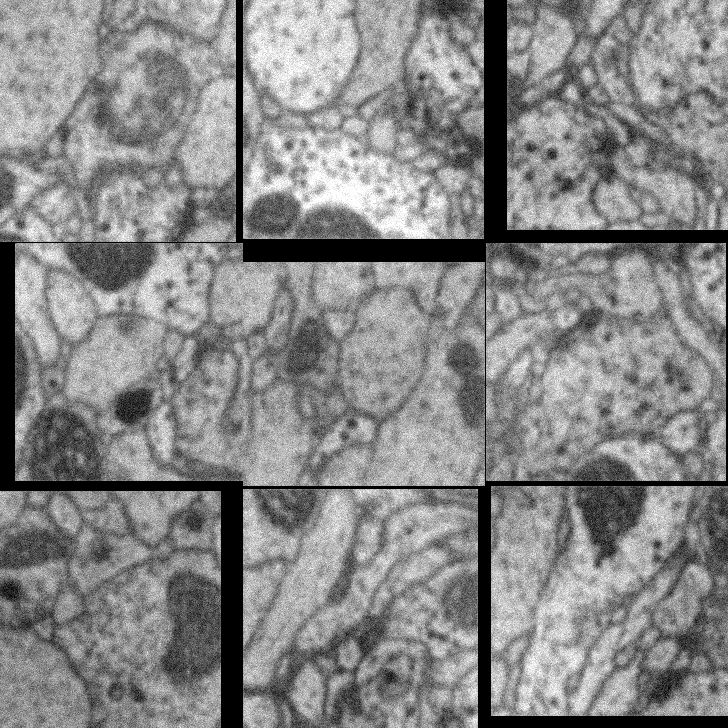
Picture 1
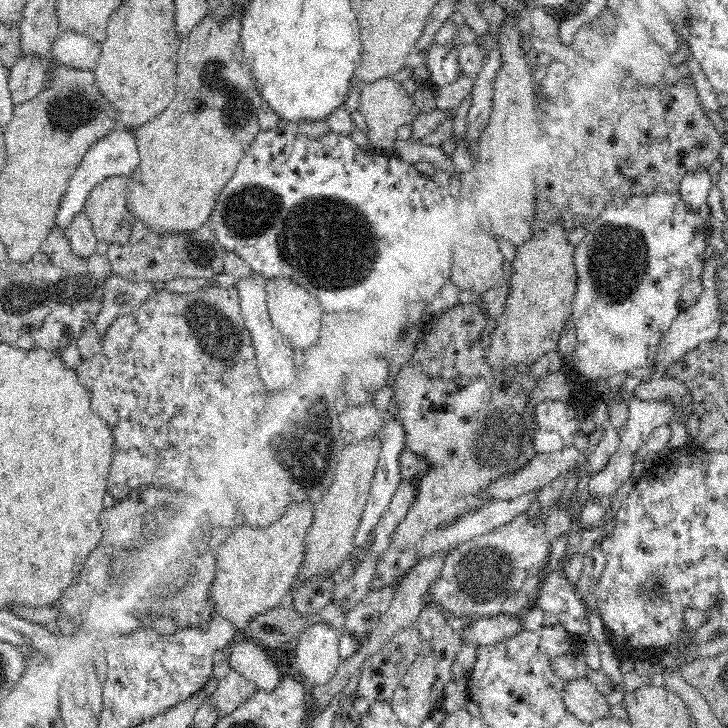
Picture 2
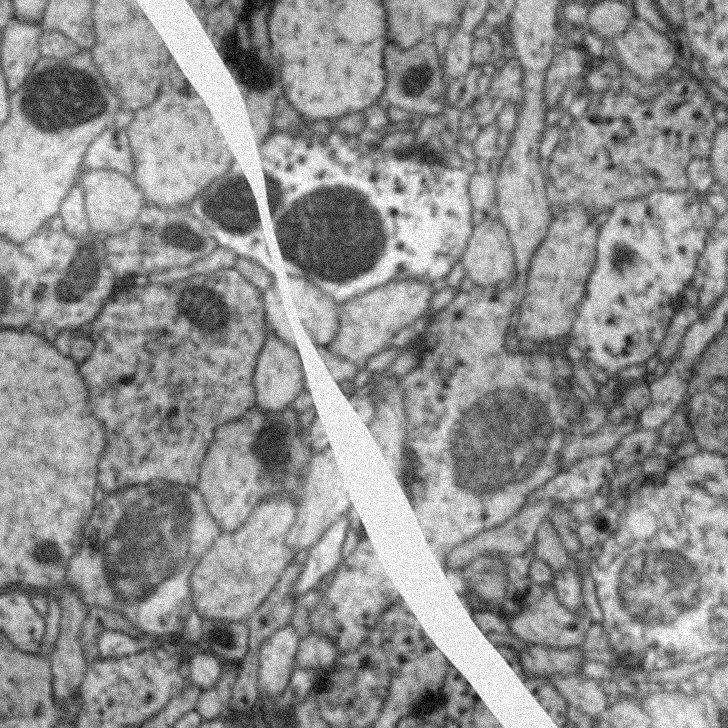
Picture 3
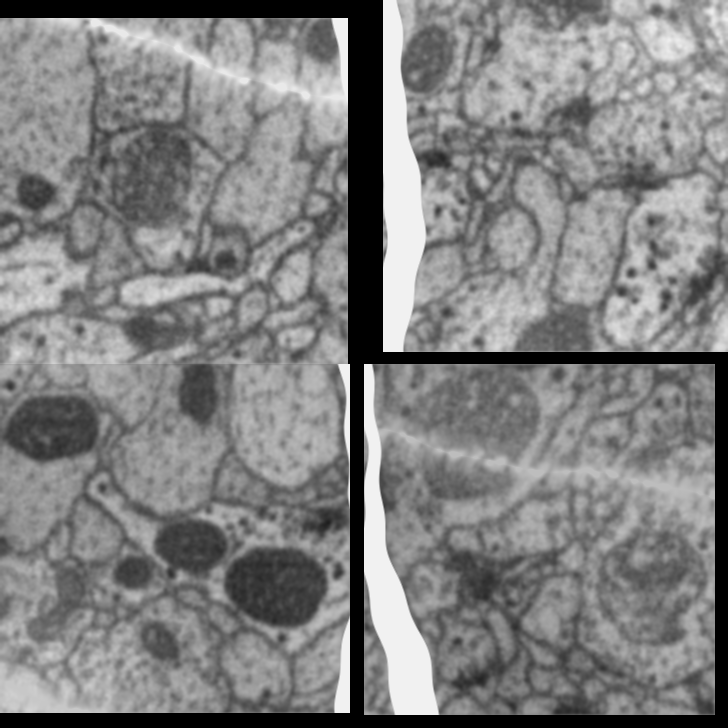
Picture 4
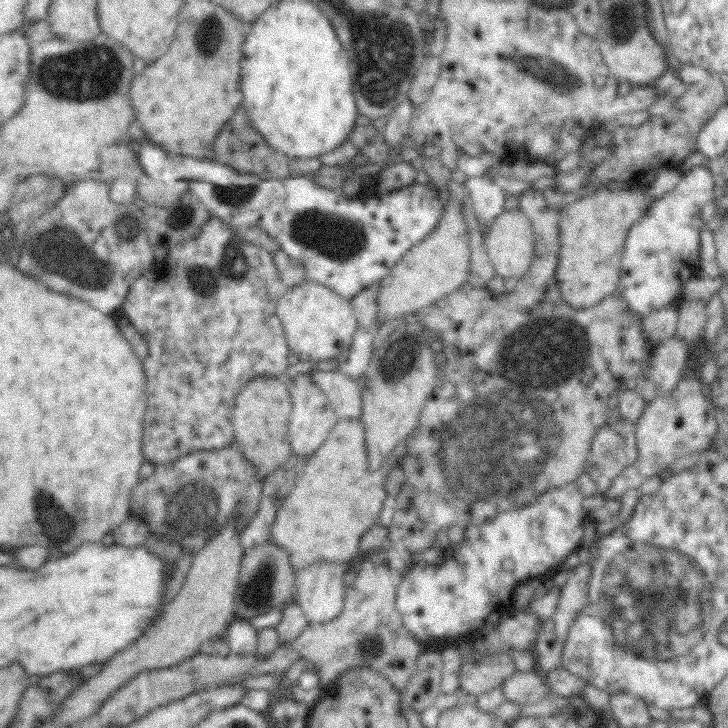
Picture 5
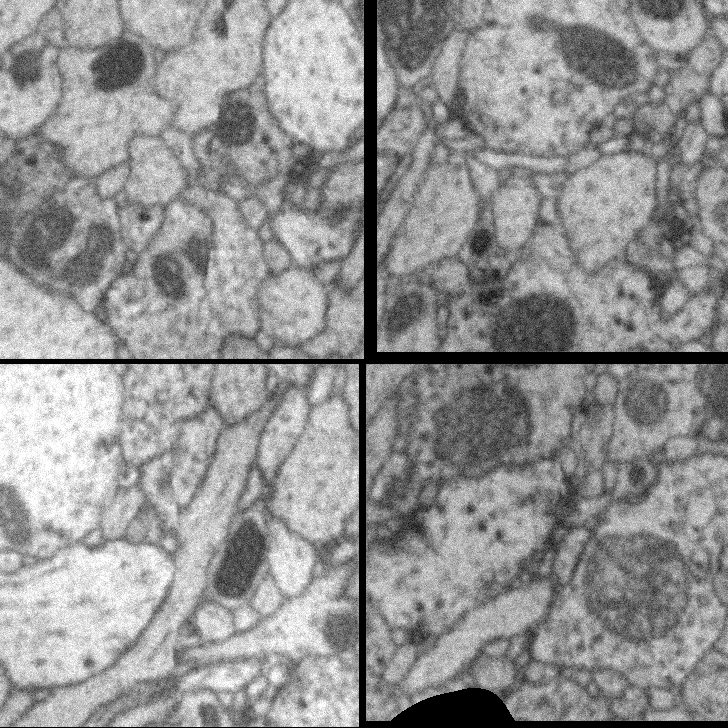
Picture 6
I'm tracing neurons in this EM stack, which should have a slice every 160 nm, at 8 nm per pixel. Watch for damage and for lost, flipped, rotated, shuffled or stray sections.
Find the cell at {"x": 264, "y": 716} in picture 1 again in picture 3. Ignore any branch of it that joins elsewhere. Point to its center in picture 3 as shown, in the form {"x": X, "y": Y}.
{"x": 205, "y": 670}

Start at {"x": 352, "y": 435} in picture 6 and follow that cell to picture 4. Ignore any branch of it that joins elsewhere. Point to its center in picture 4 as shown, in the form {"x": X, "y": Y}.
{"x": 267, "y": 190}

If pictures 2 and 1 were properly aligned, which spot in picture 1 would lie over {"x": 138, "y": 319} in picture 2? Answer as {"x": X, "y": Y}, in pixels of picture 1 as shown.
{"x": 121, "y": 575}

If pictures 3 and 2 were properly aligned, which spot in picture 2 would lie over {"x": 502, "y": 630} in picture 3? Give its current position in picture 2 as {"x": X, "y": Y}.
{"x": 491, "y": 631}

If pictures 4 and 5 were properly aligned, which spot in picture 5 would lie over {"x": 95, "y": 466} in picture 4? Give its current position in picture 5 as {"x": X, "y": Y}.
{"x": 113, "y": 122}

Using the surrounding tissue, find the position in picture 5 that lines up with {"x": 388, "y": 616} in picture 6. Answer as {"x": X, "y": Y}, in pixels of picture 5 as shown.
{"x": 405, "y": 634}

